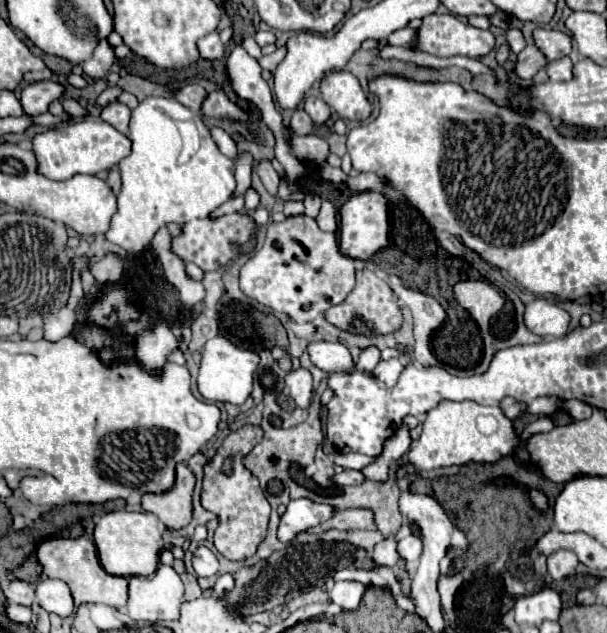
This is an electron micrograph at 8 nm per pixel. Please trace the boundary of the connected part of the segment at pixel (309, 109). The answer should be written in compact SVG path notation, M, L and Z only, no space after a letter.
M311 94L305 98L303 108L305 108L305 112L313 118L315 124L323 124L323 122L331 116L331 108L329 108L321 98L311 96Z

